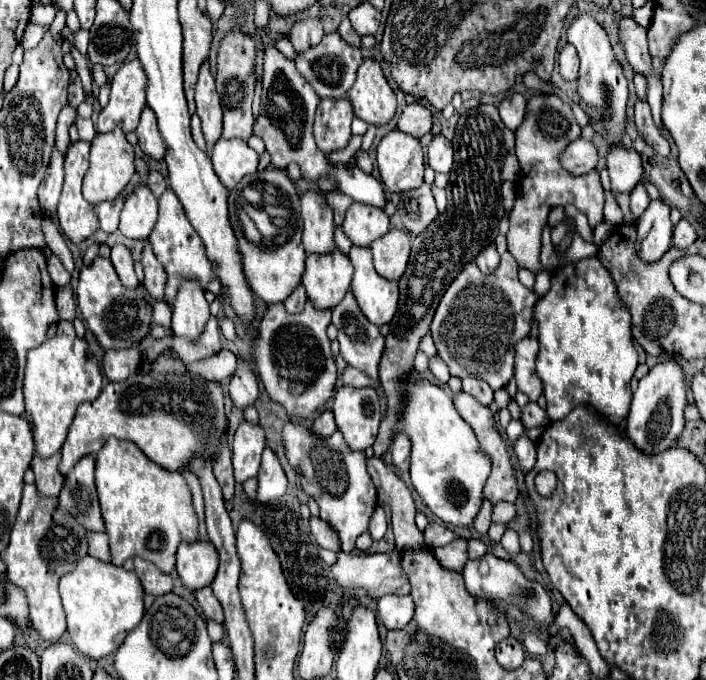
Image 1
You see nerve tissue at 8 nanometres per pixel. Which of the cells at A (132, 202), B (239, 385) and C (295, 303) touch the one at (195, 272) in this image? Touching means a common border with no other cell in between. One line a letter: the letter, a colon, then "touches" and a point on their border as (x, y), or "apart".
A: touches (156, 220)
B: apart
C: apart

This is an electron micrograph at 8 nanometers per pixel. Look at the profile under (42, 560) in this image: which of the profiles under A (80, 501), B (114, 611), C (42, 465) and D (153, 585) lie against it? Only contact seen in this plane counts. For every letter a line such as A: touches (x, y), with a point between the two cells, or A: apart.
A: touches (75, 518)
B: touches (60, 596)
C: touches (37, 490)
D: apart

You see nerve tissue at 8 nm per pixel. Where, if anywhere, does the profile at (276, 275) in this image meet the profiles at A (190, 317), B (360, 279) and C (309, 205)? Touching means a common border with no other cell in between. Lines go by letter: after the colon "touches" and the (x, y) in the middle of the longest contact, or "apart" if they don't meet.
A: apart
B: apart
C: touches (302, 239)

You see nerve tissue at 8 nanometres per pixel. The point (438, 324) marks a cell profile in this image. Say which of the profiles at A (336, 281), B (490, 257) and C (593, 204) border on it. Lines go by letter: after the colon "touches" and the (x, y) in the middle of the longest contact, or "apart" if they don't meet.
A: apart
B: touches (487, 273)
C: touches (514, 258)

